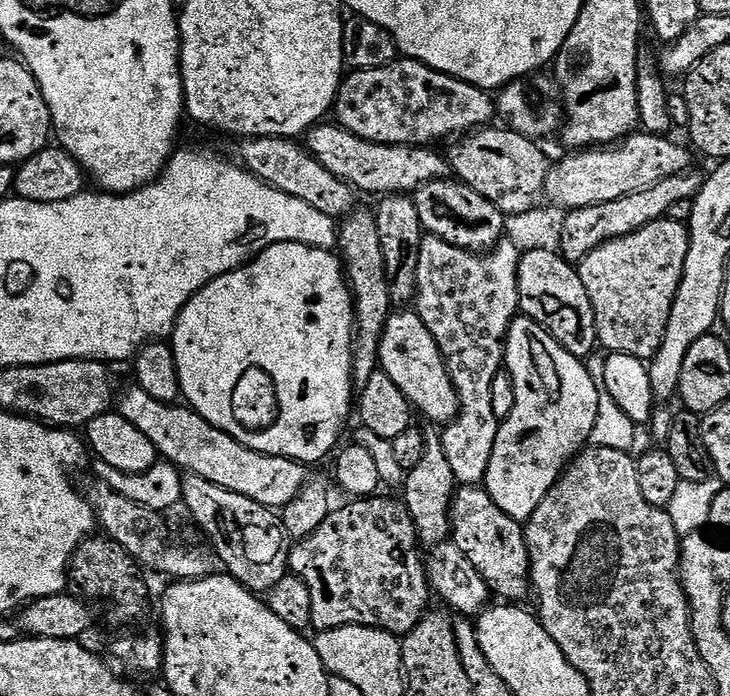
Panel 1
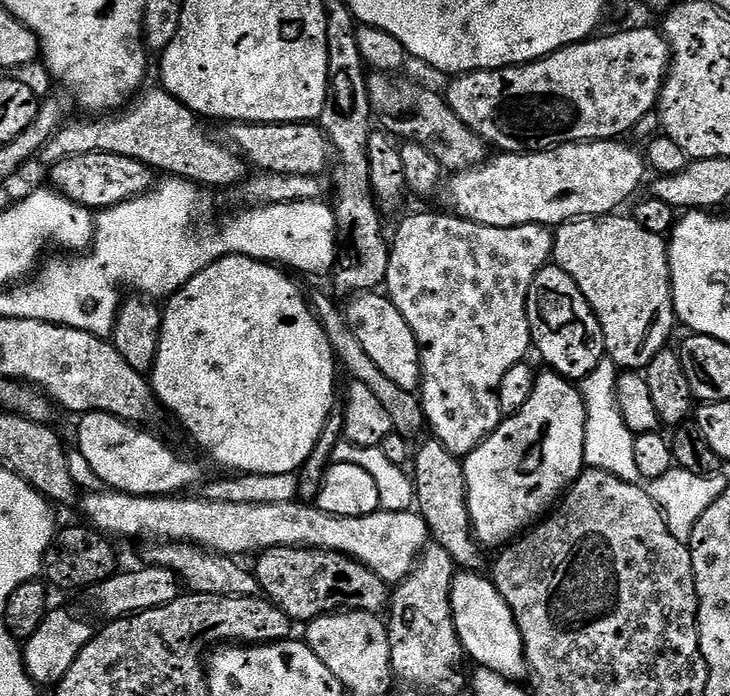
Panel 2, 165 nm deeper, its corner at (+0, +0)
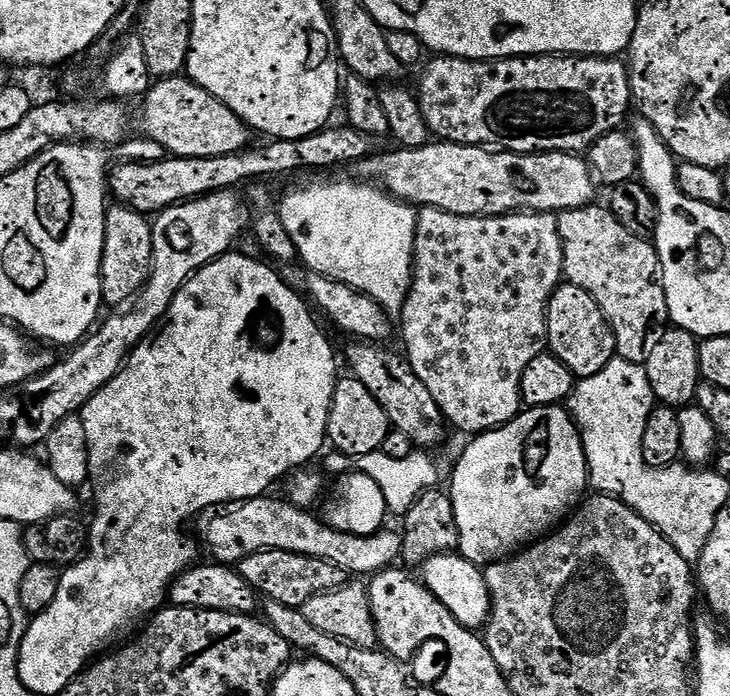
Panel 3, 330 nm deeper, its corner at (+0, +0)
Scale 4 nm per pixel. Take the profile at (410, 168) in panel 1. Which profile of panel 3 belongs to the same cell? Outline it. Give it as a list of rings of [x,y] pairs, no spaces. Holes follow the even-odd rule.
[[[181,74],[157,79],[144,93],[142,103],[144,105],[140,108],[140,128],[144,131],[145,138],[153,140],[158,147],[165,148],[168,151],[165,153],[172,156],[218,158],[226,154],[242,152],[249,147],[250,129],[244,120],[238,118],[238,114],[234,114],[234,110],[230,110],[230,106],[218,102],[218,98],[214,98],[214,94],[202,90],[202,86],[198,86],[195,82],[189,80],[187,75]]]

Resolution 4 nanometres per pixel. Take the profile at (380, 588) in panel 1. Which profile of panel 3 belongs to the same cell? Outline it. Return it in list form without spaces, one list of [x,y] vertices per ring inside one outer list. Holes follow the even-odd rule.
[[[262,550],[250,554],[240,561],[238,571],[261,597],[298,609],[303,609],[304,603],[310,598],[346,583],[346,573],[334,562],[306,554],[294,554],[290,550]]]

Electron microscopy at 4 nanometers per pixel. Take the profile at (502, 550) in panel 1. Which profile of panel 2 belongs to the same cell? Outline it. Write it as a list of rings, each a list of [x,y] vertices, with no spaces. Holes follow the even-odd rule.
[[[429,438],[414,452],[414,483],[418,511],[428,523],[429,533],[452,555],[452,561],[461,569],[477,567],[481,545],[472,529],[472,518],[468,513],[468,484],[464,480],[461,457],[456,456],[437,438]]]

